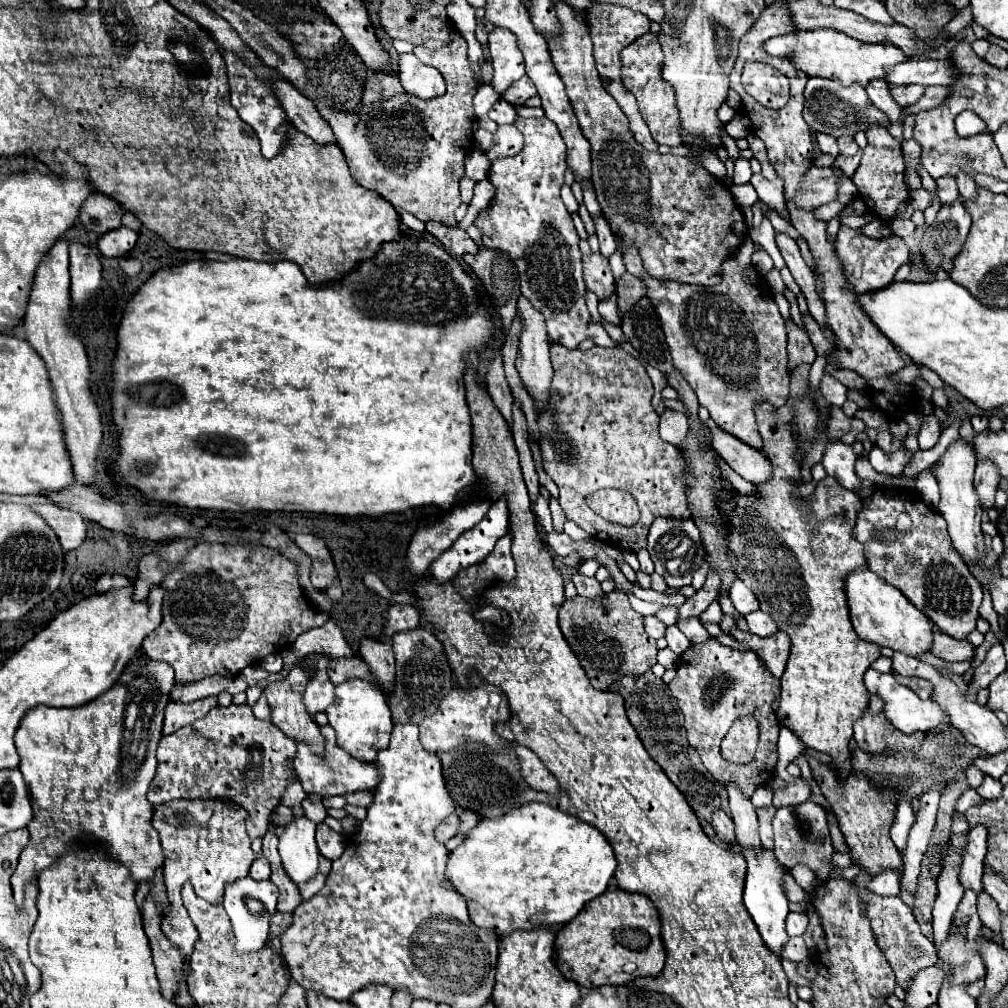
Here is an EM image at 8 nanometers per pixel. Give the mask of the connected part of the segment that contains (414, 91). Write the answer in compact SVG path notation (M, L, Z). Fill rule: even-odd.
M400 54L398 78L408 94L422 100L430 100L446 92L442 74L436 68L422 64L414 54Z

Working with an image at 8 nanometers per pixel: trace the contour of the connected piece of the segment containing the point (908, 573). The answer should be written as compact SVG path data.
M878 488L872 496L864 498L854 534L864 544L868 568L896 586L944 634L964 640L976 628L982 586L952 548L944 518L920 502L920 494L902 488Z

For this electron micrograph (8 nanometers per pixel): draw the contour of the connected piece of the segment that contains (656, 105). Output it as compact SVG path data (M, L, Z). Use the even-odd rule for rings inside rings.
M654 34L640 36L620 52L620 58L622 58L622 82L636 96L638 110L646 120L652 138L658 144L680 146L680 136L676 134L676 98L672 94L672 86L668 86L662 78L660 62L664 60L664 56L658 38Z

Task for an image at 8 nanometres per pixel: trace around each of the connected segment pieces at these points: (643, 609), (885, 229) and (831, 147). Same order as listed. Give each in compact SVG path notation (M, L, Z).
M616 586L616 590L628 596L628 600L630 600L632 608L634 608L634 610L636 610L638 614L644 614L644 616L648 616L648 614L656 614L658 610L662 610L662 608L664 608L662 604L652 604L652 602L644 602L644 600L636 598L634 594L630 594L630 592L626 592L626 590L622 590L622 588L618 588L618 586Z
M878 218L865 224L861 228L861 231L864 235L874 239L881 239L882 237L892 234L890 225L886 222L882 222L882 220L878 220Z
M816 134L816 142L820 146L820 150L824 154L830 154L832 158L838 156L838 144L836 144L836 138L832 138L830 134Z

